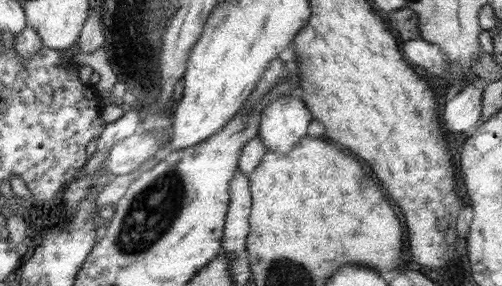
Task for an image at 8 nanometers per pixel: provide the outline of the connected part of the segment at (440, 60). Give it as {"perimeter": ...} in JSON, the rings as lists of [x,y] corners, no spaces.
{"perimeter":[[[420,37],[404,41],[401,50],[408,63],[420,65],[437,76],[448,74],[449,59],[437,45]]]}

